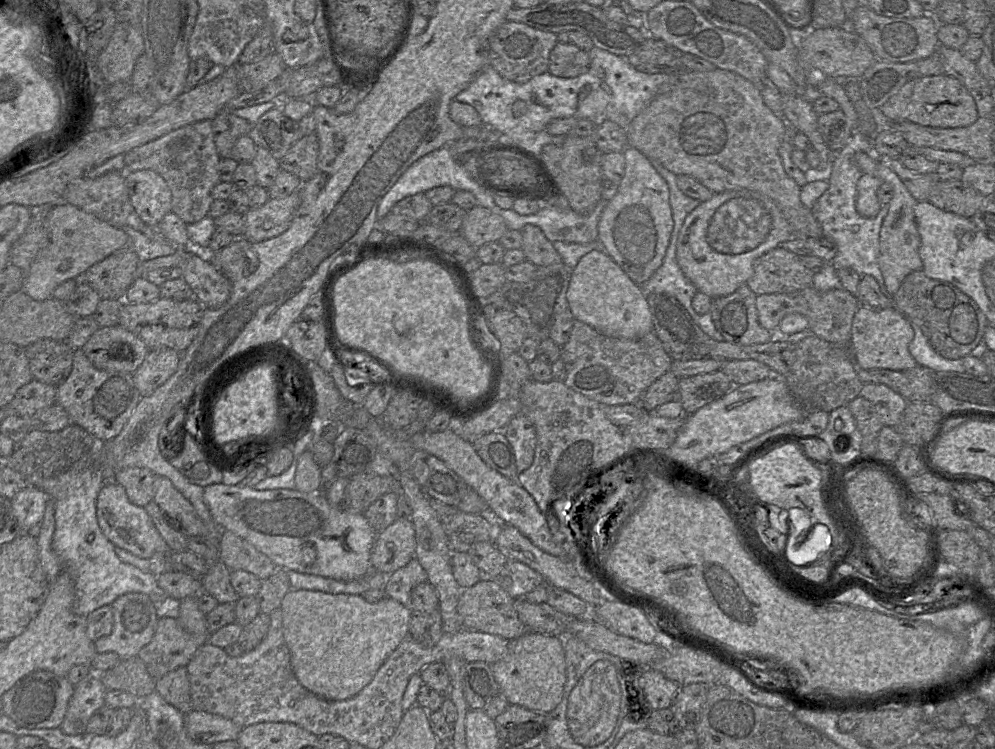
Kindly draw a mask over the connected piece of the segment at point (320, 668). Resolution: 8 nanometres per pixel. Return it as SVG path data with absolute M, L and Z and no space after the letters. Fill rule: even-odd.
M290 589L282 599L282 626L285 642L290 651L292 671L298 682L311 693L330 701L356 696L374 678L375 674L409 635L413 612L409 607L384 596L375 603L354 594L328 594L321 591Z

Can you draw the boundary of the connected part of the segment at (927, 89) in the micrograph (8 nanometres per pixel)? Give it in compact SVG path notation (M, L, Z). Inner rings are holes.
M947 74L925 76L908 81L880 109L891 121L910 121L936 128L966 127L979 118L970 91L958 79Z

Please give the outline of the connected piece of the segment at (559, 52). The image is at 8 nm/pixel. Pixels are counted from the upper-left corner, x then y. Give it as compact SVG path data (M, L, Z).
M558 42L550 52L548 72L564 78L573 78L586 73L590 56L576 45Z

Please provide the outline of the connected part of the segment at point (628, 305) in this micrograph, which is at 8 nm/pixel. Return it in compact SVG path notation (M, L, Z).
M593 250L580 259L571 273L567 301L574 319L603 335L638 339L653 331L646 296L608 253Z

